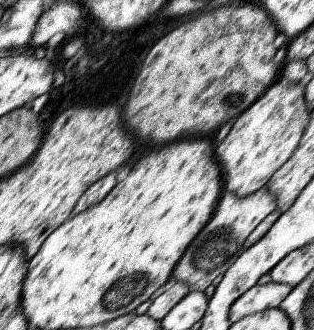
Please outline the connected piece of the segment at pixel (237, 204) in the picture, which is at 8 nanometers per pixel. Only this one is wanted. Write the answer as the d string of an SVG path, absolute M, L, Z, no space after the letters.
M260 188L258 192L246 198L238 198L236 194L224 192L219 199L214 215L198 237L190 242L186 252L178 265L174 268L172 277L176 282L182 282L190 288L189 292L205 291L215 278L226 274L234 262L238 261L244 251L244 242L252 231L268 216L276 210L276 198L268 192L268 188Z

